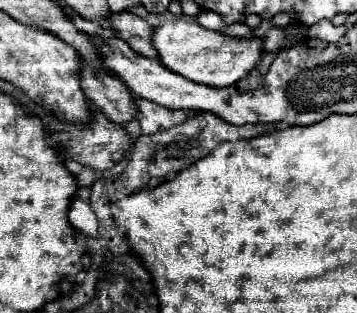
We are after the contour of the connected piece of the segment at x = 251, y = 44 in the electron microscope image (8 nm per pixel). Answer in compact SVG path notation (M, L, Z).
M177 19L171 23L163 23L155 27L153 33L153 45L161 55L161 63L195 81L209 87L229 87L237 83L243 75L249 75L257 63L263 59L263 41L259 37L227 37L219 31L211 31L201 27L197 21L185 21Z

